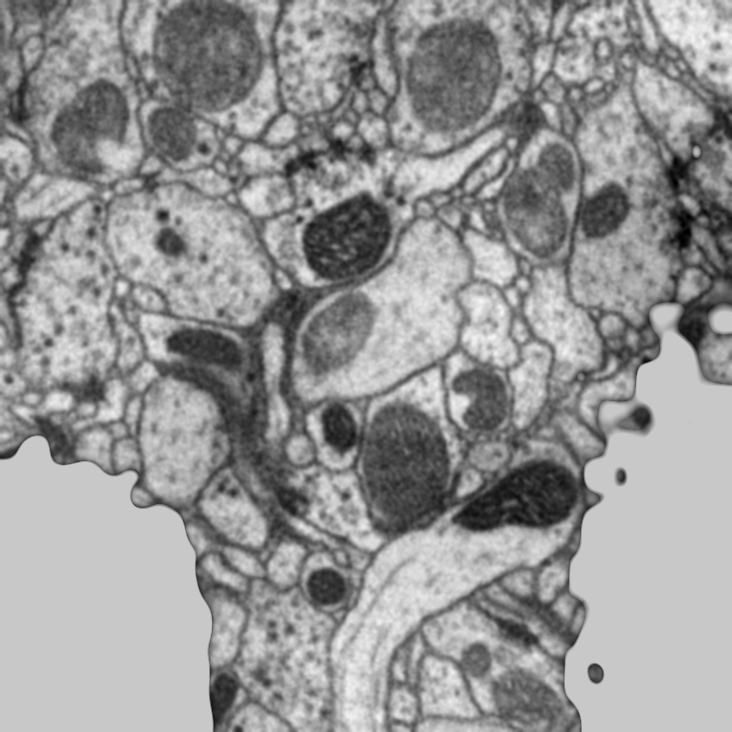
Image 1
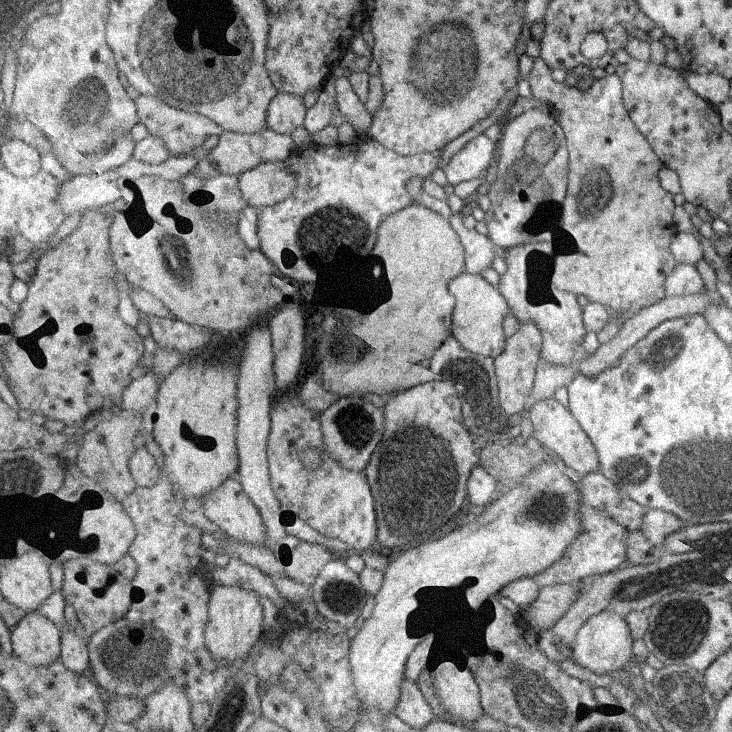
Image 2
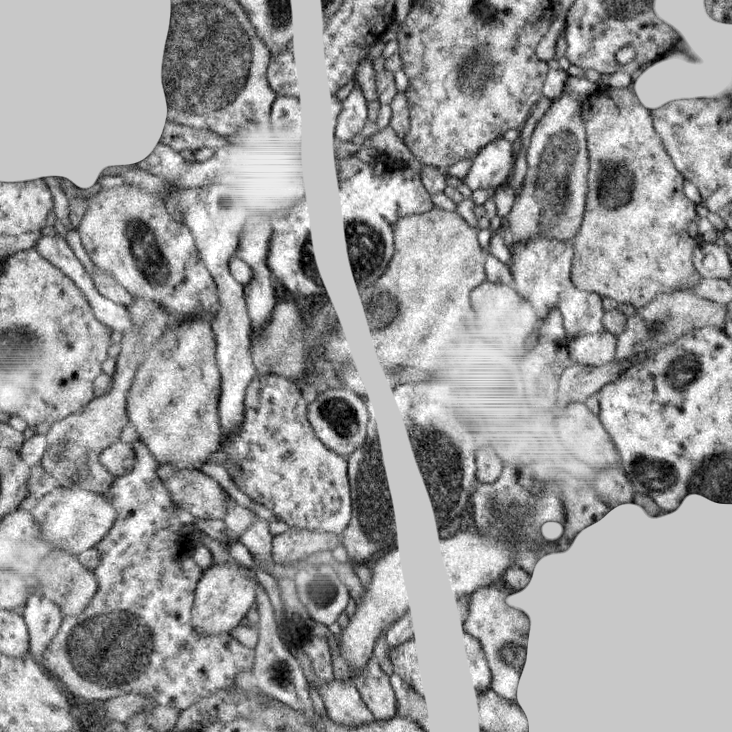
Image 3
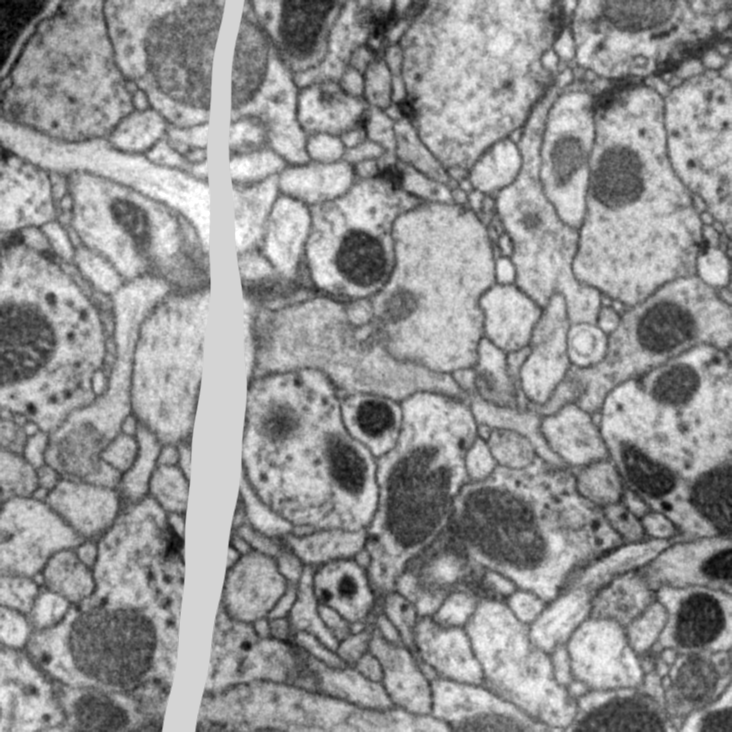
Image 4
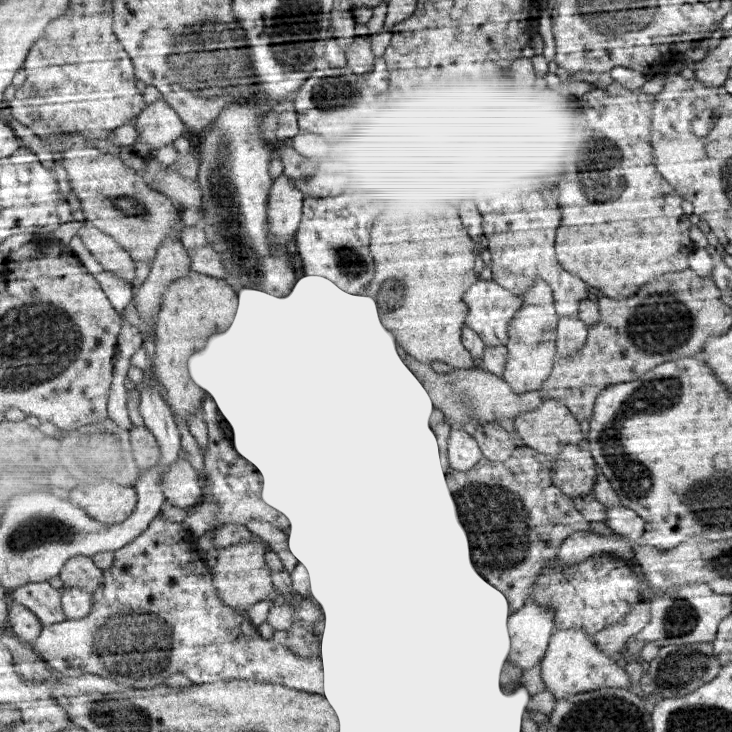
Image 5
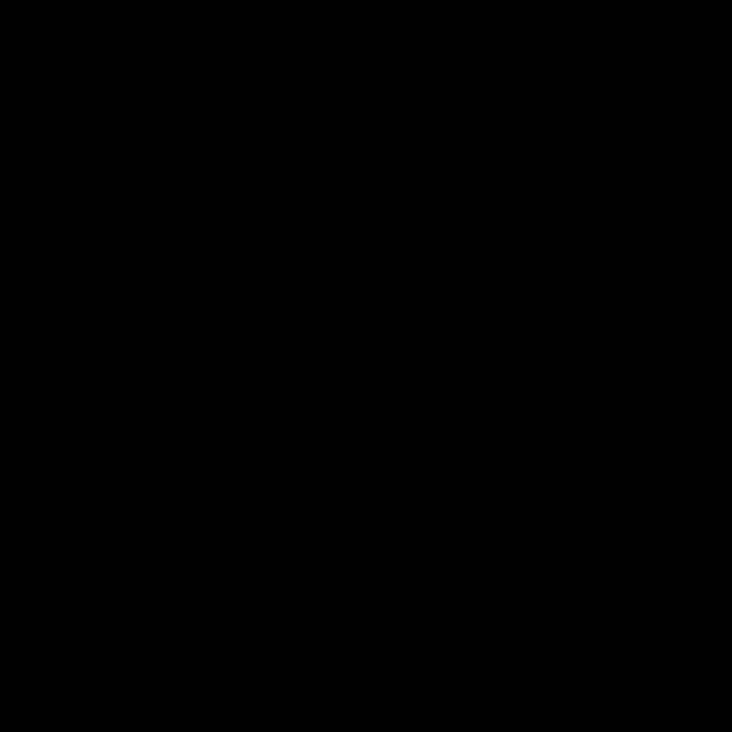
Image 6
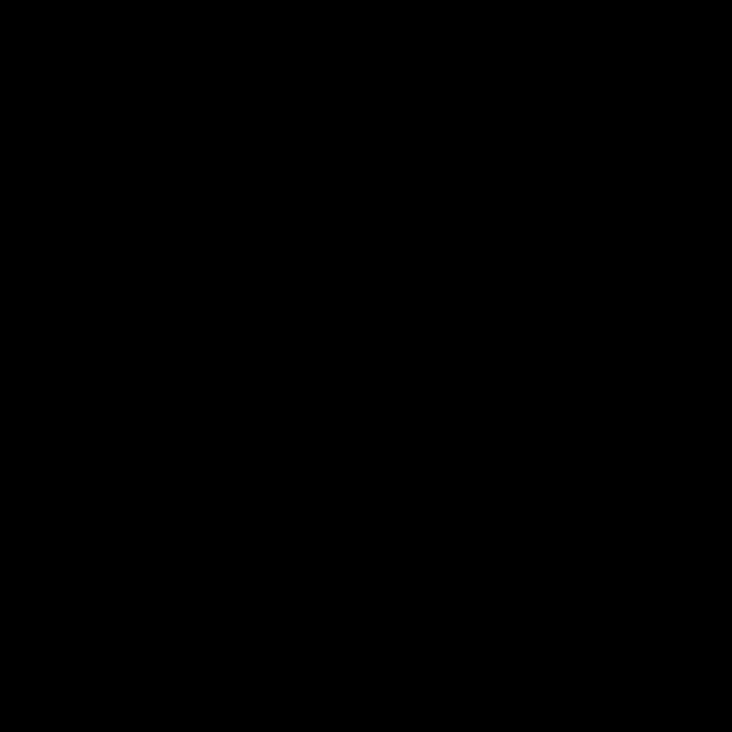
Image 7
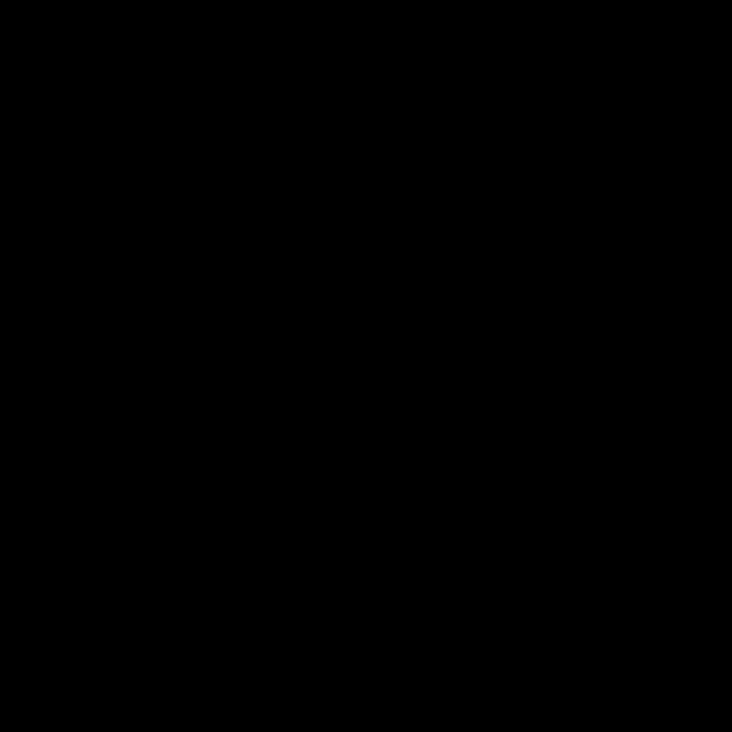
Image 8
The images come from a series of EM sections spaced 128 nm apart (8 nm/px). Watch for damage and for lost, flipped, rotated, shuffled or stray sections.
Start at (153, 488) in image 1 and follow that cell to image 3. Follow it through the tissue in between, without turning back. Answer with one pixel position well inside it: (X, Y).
(174, 401)

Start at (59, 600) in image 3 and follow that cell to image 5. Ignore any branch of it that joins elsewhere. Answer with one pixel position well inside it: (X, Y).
(82, 572)

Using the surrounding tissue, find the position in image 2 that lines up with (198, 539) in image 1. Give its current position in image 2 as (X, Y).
(211, 547)

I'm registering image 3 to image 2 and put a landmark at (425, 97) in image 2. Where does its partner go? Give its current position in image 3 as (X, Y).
(452, 102)

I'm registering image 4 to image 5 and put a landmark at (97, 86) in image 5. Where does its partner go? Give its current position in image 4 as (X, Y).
(84, 85)

